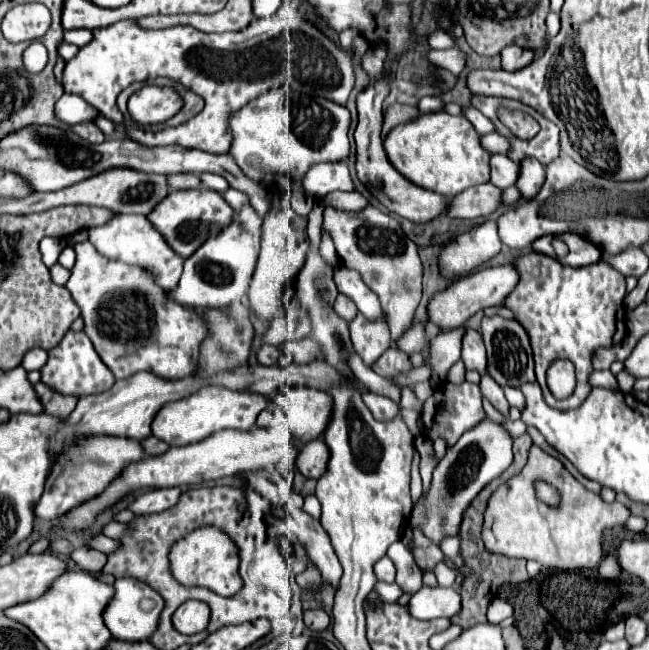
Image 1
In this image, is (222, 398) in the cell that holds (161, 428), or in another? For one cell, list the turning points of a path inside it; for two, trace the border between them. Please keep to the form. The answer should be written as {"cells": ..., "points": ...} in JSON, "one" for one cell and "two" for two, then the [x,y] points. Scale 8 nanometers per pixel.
{"cells":"one","points":[[192,419]]}

